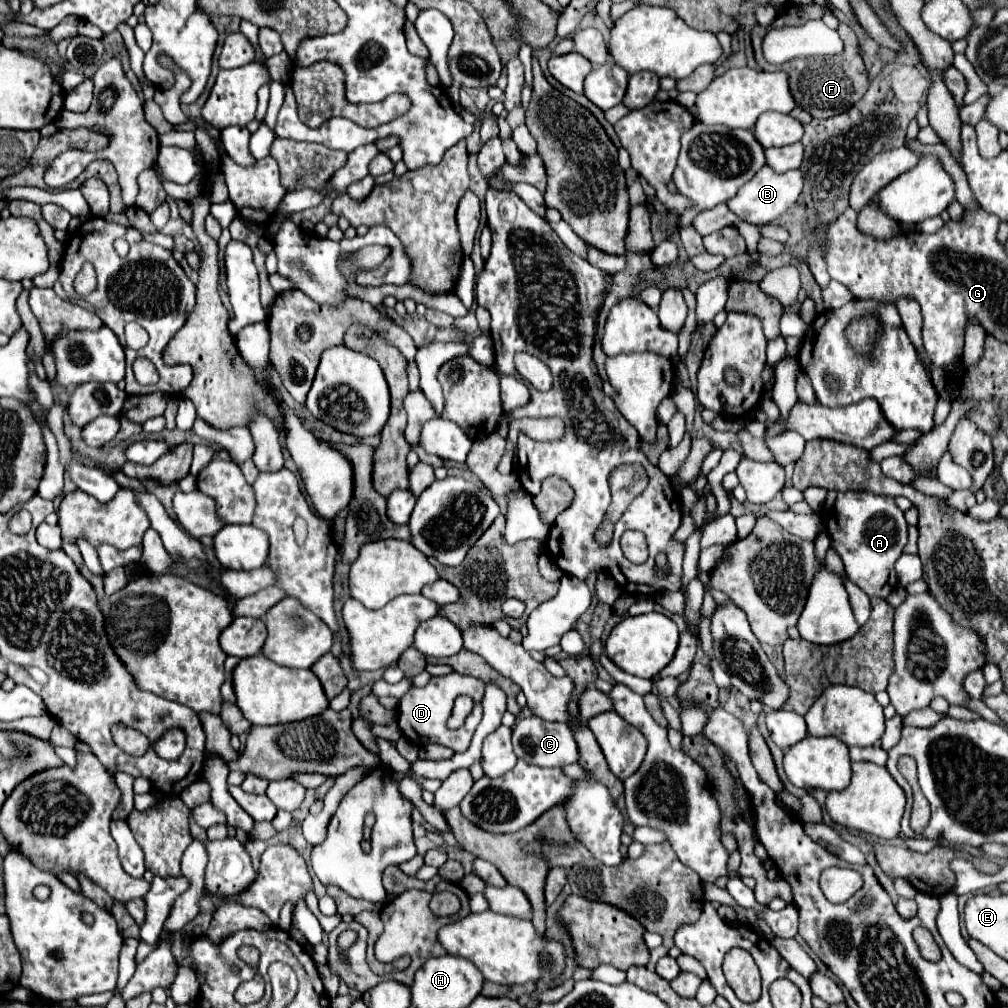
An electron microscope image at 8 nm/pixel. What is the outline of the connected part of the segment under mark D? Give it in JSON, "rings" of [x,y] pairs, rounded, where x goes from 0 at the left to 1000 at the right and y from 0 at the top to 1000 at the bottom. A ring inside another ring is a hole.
{"rings":[[[442,669],[442,671],[429,671],[427,677],[421,683],[413,683],[409,681],[395,698],[395,720],[399,722],[399,726],[407,726],[413,732],[417,732],[421,738],[429,736],[429,738],[438,738],[448,742],[450,746],[460,746],[466,740],[468,728],[472,724],[472,720],[478,714],[478,692],[480,692],[480,677],[470,673],[470,671],[462,671],[462,669]],[[452,690],[468,690],[470,694],[470,702],[468,708],[462,712],[460,720],[452,722],[452,724],[444,724],[444,712],[448,710],[448,700],[450,700],[450,692]]]}

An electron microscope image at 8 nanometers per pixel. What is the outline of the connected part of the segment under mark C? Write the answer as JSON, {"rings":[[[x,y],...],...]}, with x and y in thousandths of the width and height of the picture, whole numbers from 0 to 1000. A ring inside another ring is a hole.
{"rings":[[[532,710],[516,712],[510,718],[508,740],[510,740],[512,752],[520,752],[520,756],[536,760],[536,762],[558,762],[573,754],[573,740],[567,732],[567,724],[558,716],[540,716]]]}

